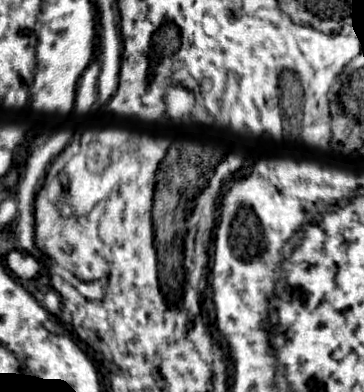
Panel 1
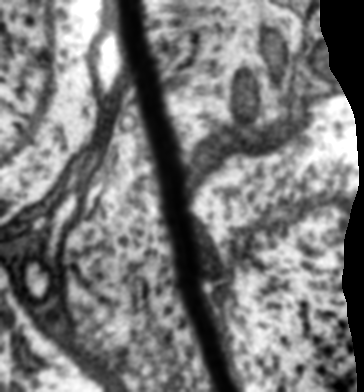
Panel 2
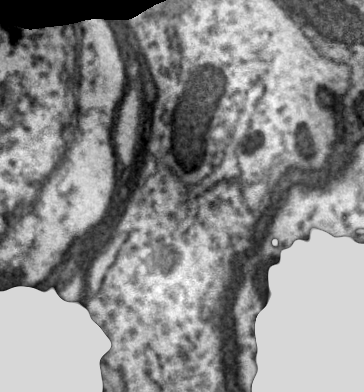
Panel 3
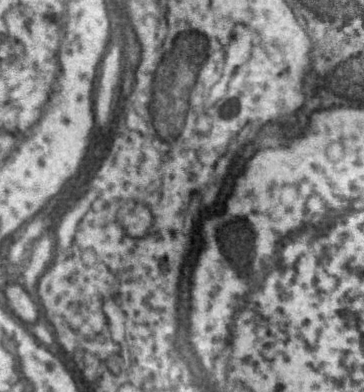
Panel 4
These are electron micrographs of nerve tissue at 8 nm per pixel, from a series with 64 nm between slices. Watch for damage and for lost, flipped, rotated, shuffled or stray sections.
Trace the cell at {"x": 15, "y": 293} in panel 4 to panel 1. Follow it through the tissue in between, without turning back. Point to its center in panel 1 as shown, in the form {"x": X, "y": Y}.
{"x": 24, "y": 266}

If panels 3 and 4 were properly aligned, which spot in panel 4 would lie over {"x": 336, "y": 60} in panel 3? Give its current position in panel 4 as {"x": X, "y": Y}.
{"x": 320, "y": 30}

